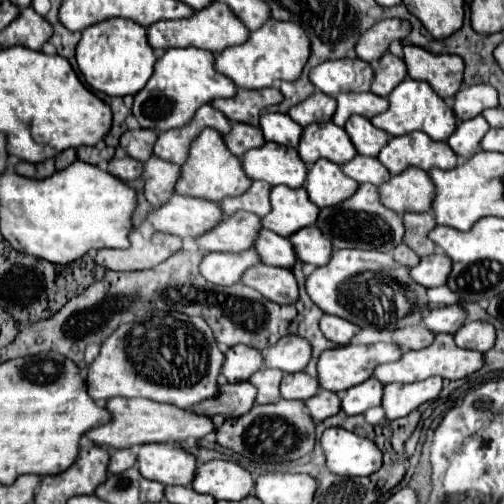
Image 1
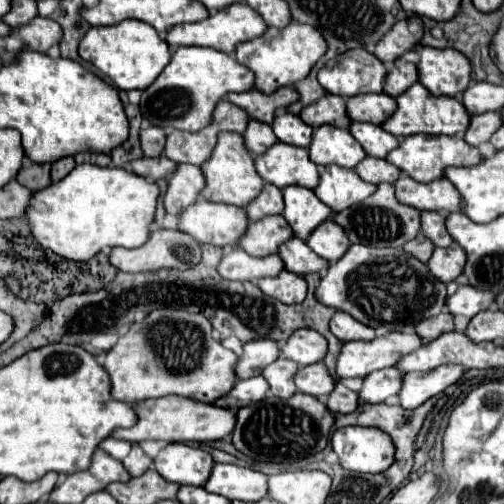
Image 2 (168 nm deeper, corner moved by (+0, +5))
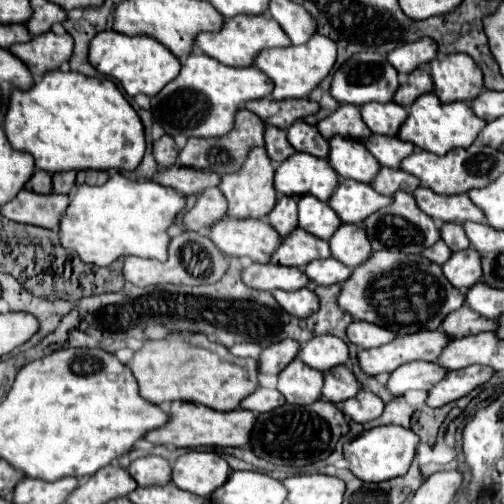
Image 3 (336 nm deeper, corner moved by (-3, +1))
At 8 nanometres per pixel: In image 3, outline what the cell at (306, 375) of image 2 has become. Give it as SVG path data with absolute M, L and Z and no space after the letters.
M344 365L332 367L324 373L324 387L322 387L322 397L332 403L342 403L356 395L360 391L360 385L356 383L352 371Z

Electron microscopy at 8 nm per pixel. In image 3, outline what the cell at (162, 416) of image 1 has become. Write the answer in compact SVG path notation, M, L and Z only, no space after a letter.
M176 401L168 405L168 423L148 431L148 435L144 435L146 441L154 443L154 445L172 445L172 447L242 447L248 443L250 439L250 431L252 425L256 421L252 411L244 411L244 409L234 409L228 413L220 413L220 411L212 411L210 407L204 407L200 403L184 403L184 401Z

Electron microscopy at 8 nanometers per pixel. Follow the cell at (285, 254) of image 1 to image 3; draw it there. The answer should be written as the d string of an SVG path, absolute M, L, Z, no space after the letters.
M328 257L328 259L314 259L312 263L308 263L304 267L304 273L316 285L334 285L334 283L346 281L350 277L352 269L348 269L346 265L342 265L336 259Z

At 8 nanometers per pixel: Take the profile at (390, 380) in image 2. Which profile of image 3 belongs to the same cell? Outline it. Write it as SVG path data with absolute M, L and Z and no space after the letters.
M412 361L408 365L400 365L396 371L390 373L384 387L394 395L400 397L412 389L428 391L434 383L438 383L446 375L446 369L438 367L436 363L428 361Z

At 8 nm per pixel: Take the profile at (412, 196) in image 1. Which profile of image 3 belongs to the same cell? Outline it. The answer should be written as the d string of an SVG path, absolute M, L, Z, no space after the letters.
M418 187L412 195L418 207L434 221L484 221L482 211L466 195L438 195L428 187Z

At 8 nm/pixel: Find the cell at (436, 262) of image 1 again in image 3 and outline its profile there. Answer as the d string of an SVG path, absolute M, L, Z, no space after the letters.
M468 247L464 251L454 253L444 265L442 271L446 279L460 291L472 287L480 277L482 277L482 267L480 267L480 255L476 249Z

